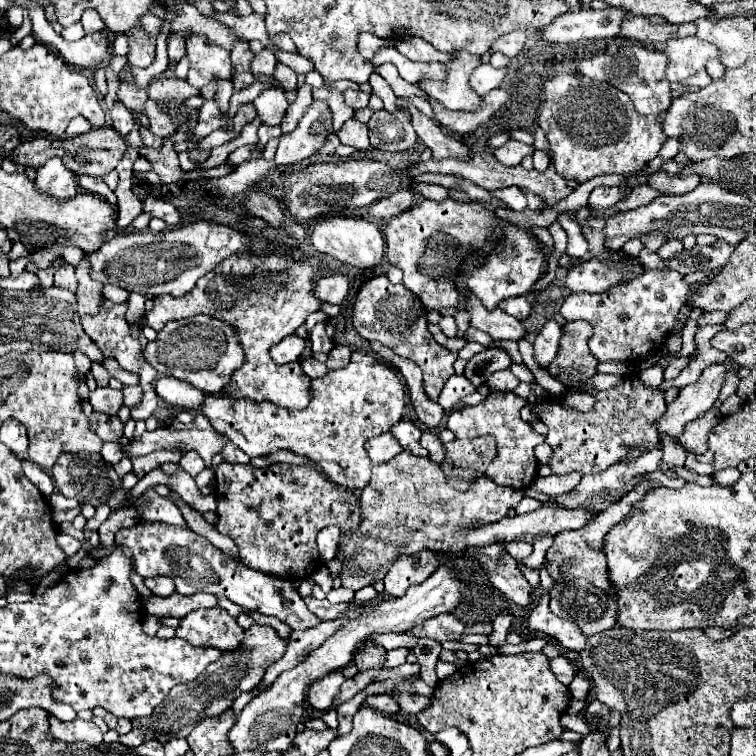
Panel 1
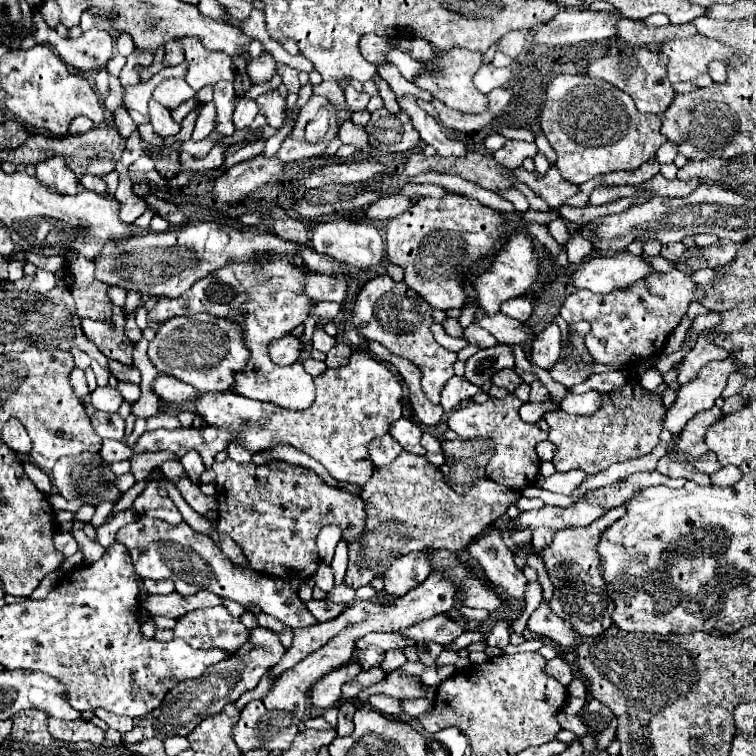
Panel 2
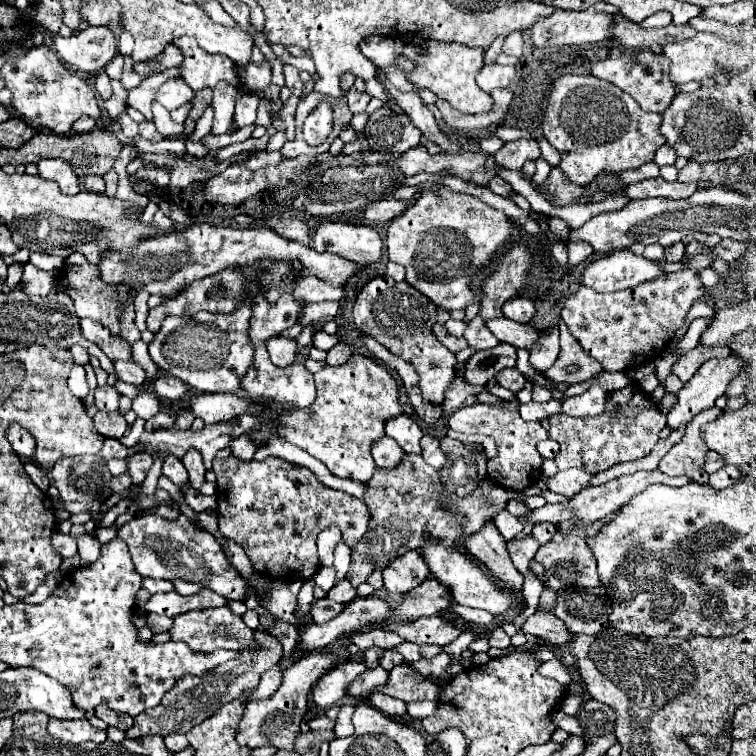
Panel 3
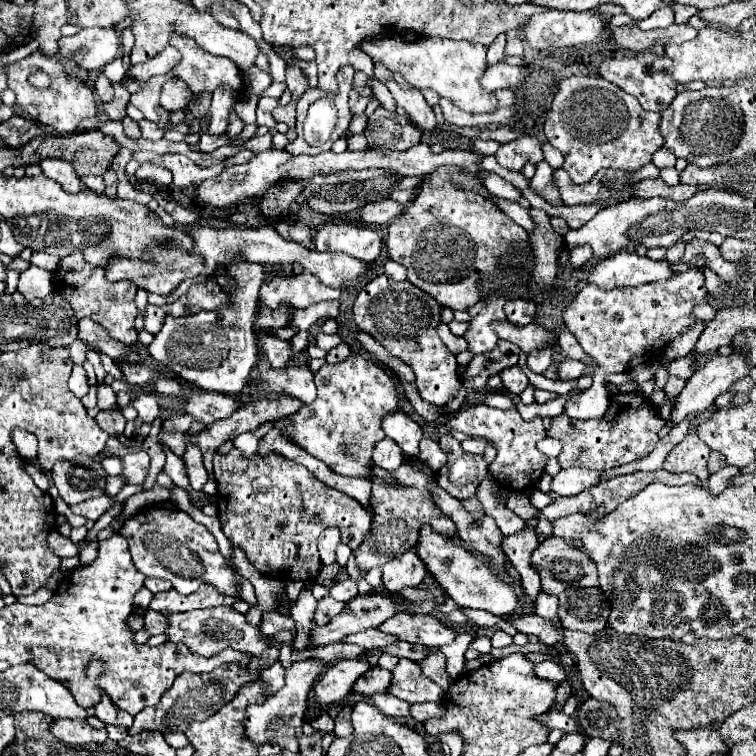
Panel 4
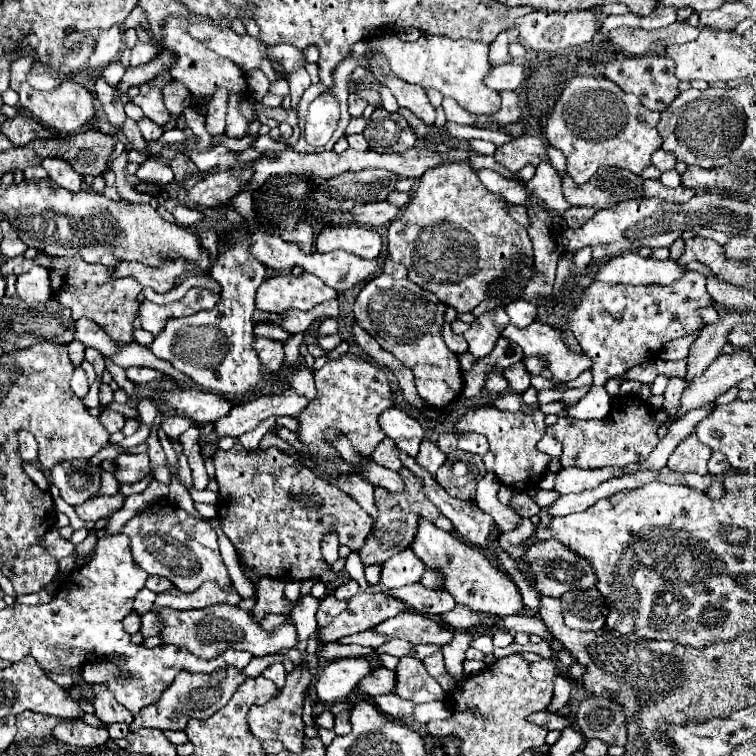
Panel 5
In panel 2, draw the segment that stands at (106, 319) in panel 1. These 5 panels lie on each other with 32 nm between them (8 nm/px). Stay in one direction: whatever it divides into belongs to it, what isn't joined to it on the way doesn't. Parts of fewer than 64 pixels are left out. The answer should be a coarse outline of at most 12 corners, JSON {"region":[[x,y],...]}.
{"region":[[124,308],[82,330],[106,358],[134,366],[136,342],[124,334]]}

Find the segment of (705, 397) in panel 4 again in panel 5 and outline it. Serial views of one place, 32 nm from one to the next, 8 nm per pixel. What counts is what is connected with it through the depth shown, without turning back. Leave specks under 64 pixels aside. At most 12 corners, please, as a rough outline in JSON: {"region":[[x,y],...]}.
{"region":[[746,348],[718,356],[682,392],[676,418],[714,402],[754,366]]}

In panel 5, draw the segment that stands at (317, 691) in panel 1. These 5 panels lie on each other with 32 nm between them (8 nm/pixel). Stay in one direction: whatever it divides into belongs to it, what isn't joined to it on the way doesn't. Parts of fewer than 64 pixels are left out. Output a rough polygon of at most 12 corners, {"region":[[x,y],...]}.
{"region":[[366,658],[328,662],[314,684],[318,700],[346,698],[372,666]]}

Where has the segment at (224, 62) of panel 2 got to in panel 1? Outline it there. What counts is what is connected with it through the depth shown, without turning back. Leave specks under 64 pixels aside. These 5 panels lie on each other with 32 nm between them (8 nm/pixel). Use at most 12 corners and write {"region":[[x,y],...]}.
{"region":[[204,36],[186,40],[188,84],[230,78],[230,54]]}

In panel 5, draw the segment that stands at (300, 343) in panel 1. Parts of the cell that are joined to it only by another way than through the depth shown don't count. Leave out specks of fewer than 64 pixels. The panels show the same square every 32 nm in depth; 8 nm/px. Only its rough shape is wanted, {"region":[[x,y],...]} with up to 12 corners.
{"region":[[260,336],[256,352],[268,370],[282,368],[284,342]]}

